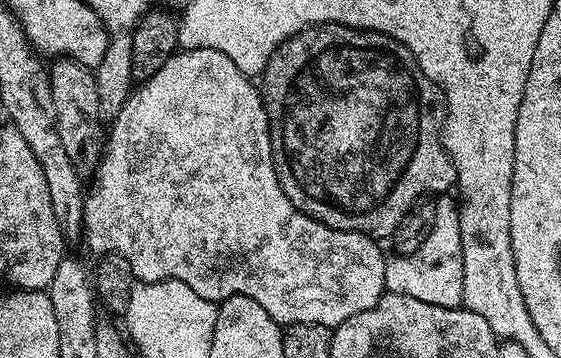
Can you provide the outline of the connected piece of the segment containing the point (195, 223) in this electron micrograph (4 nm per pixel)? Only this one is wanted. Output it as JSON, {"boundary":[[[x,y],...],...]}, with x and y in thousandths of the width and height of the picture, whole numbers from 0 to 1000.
{"boundary":[[[373,134],[357,140],[326,140],[305,154],[273,212],[266,212],[250,246],[235,249],[226,288],[201,332],[198,388],[187,397],[187,422],[175,455],[171,508],[159,520],[159,539],[148,559],[148,640],[152,679],[171,709],[205,707],[223,715],[234,735],[239,771],[248,788],[291,788],[294,779],[316,779],[344,804],[351,827],[385,849],[415,824],[437,824],[458,838],[480,883],[496,899],[499,913],[524,911],[528,899],[556,899],[567,911],[595,916],[622,894],[622,883],[636,883],[636,872],[651,872],[672,849],[676,830],[686,818],[686,737],[690,721],[674,673],[656,665],[652,654],[638,654],[627,642],[595,642],[547,598],[526,584],[526,573],[508,547],[490,478],[490,450],[483,422],[483,338],[476,332],[476,304],[469,296],[469,265],[463,243],[455,240],[442,209],[433,207],[401,156],[401,145],[387,145]]]}

